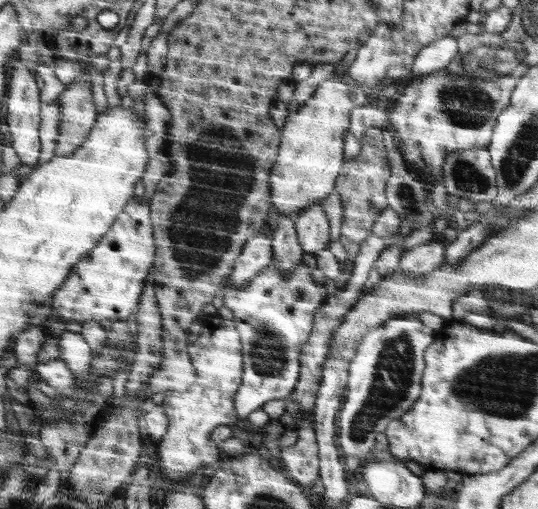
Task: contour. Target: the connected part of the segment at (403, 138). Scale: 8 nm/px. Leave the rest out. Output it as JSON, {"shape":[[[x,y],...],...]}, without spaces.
{"shape":[[[461,69],[458,75],[439,70],[418,77],[411,78],[412,83],[408,83],[396,99],[392,98],[386,110],[391,126],[389,130],[384,129],[393,136],[408,166],[416,170],[419,180],[424,180],[424,186],[430,189],[437,182],[443,185],[443,164],[448,152],[490,144],[495,122],[510,105],[518,78],[511,75],[476,78]]]}

